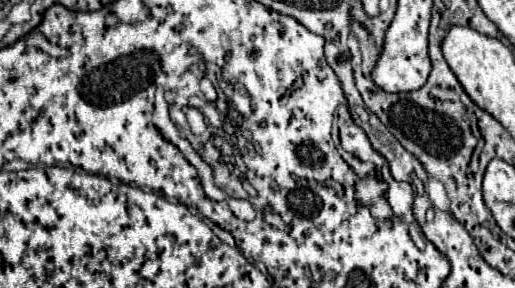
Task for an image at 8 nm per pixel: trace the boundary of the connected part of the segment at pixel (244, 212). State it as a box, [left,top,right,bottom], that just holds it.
[228,200,256,225]

